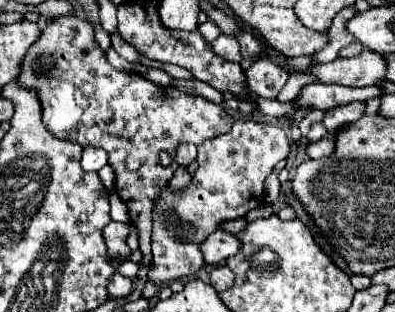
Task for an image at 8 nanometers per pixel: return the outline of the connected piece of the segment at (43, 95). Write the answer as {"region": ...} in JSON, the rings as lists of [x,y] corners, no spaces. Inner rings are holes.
{"region":[[[56,17],[46,25],[38,41],[34,41],[28,53],[24,55],[24,61],[20,65],[20,75],[16,81],[20,81],[20,85],[28,85],[30,89],[36,89],[36,95],[40,97],[40,105],[42,105],[44,127],[54,137],[78,143],[80,147],[106,149],[108,163],[112,165],[116,173],[114,191],[128,205],[130,223],[138,229],[138,241],[140,241],[140,251],[142,251],[142,261],[138,263],[138,267],[148,269],[152,265],[152,253],[150,253],[152,205],[156,201],[160,187],[168,185],[170,177],[174,175],[178,167],[176,147],[180,143],[198,145],[206,139],[228,133],[228,129],[232,129],[234,125],[234,117],[222,105],[216,105],[200,95],[188,95],[176,87],[160,87],[148,81],[146,77],[142,77],[140,73],[114,69],[106,61],[104,51],[96,45],[92,25],[78,17]],[[160,153],[170,155],[172,163],[168,167],[160,163]]]}

